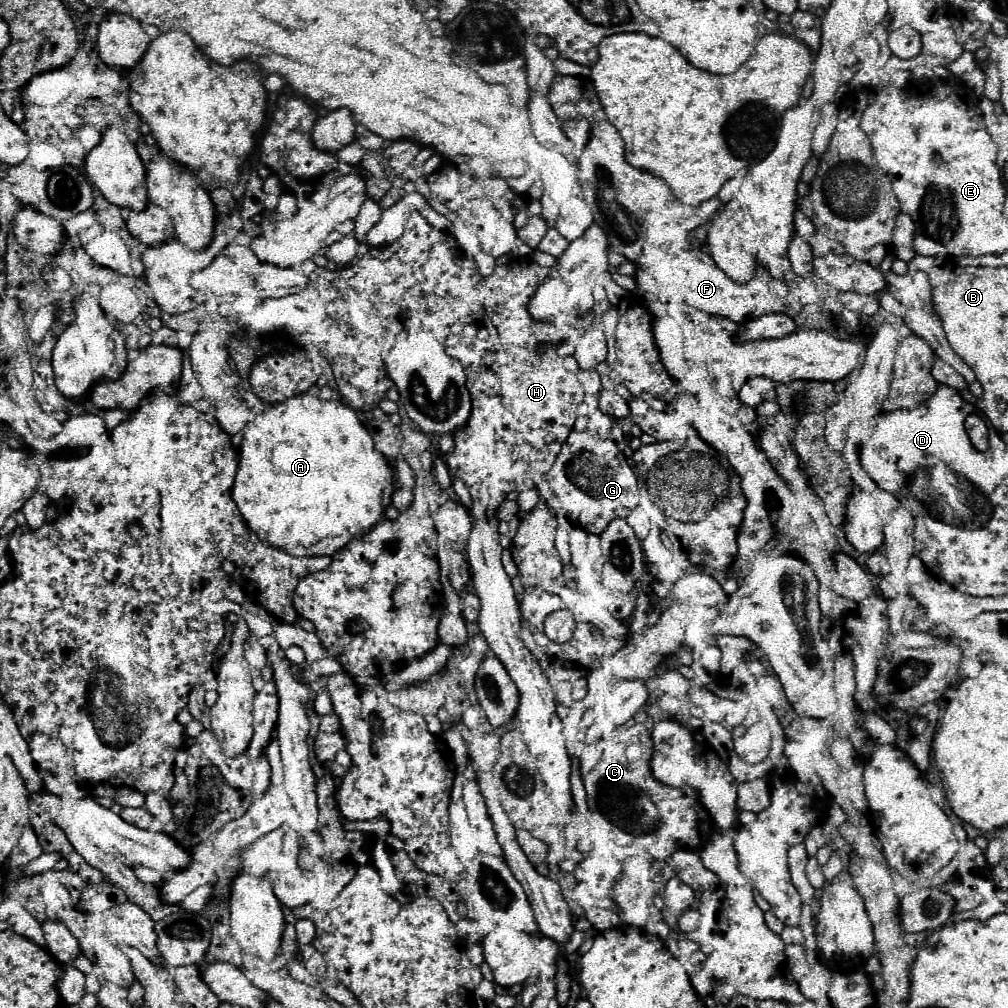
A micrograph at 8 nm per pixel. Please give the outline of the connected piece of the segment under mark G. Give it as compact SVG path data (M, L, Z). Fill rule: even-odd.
M571 430L547 472L547 480L555 504L563 504L563 510L567 510L577 526L595 534L601 534L611 518L625 518L639 504L635 470L623 460L617 442L597 438L597 434L589 434L587 430Z

